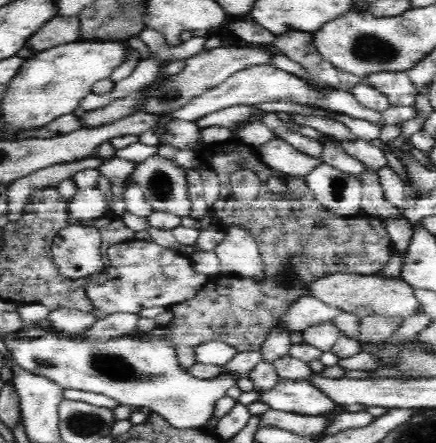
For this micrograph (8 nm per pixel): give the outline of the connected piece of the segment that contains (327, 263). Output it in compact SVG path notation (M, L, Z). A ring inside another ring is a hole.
M237 139L231 140L229 147L226 144L213 145L214 154L207 164L218 173L221 182L221 193L210 211L215 214L217 222L221 219L221 225L241 226L255 238L264 262L263 279L217 278L215 283L229 291L209 291L209 283L205 283L195 297L172 306L173 317L167 325L157 326L148 332L137 329L124 333L125 337L141 341L166 337L176 349L179 365L187 370L196 363L195 347L213 340L232 345L238 352L260 351L279 319L289 311L295 300L307 295L306 287L316 279L337 273L361 277L378 274L390 261L392 241L379 218L361 217L361 213L355 214L355 217L327 215L321 211L321 204L315 201L303 177L287 176L287 193L275 197L264 188L273 171L260 160L255 149ZM241 170L256 172L262 181L262 195L258 202L238 202L234 196L229 175ZM293 211L297 217L289 215Z

